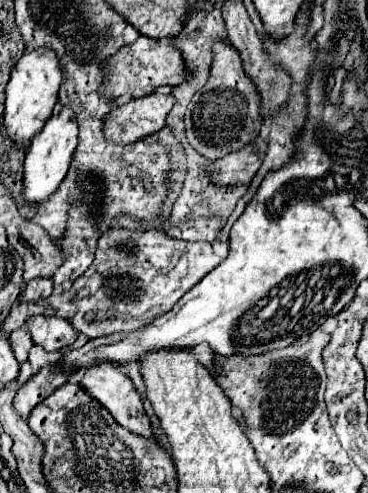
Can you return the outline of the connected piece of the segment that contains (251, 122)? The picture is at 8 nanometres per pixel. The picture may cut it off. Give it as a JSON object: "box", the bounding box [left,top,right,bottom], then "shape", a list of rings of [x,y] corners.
{"box":[186,41,260,159],"shape":[[[228,41],[214,45],[214,63],[206,87],[202,87],[190,101],[186,111],[188,143],[208,159],[220,159],[244,145],[260,133],[260,97],[256,85],[242,69],[240,55]]]}

